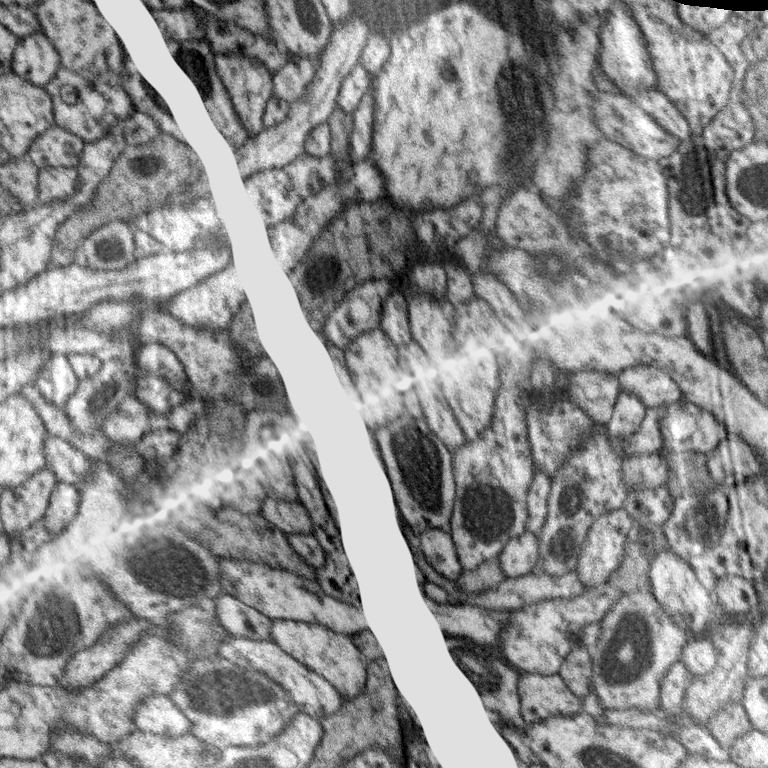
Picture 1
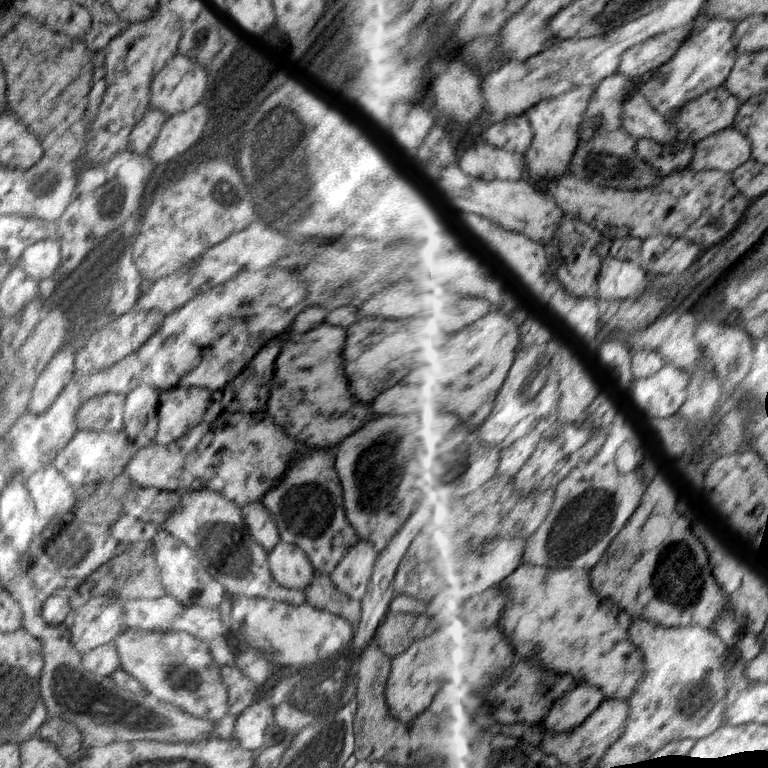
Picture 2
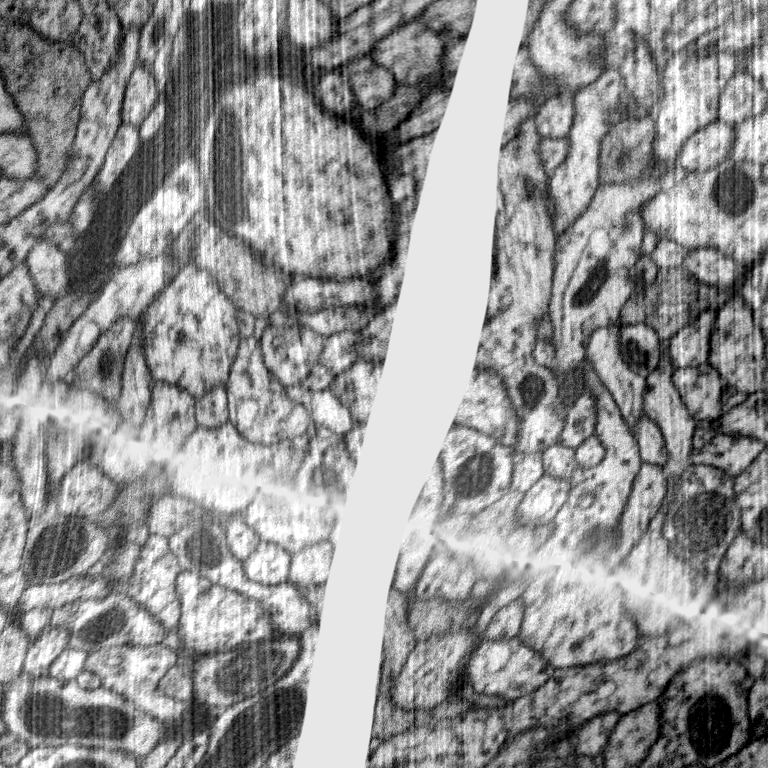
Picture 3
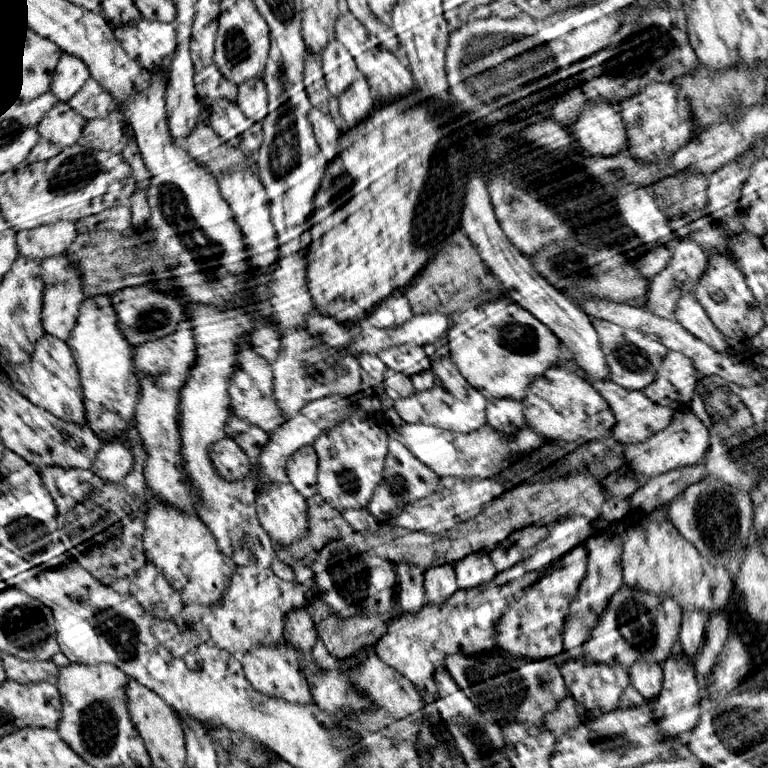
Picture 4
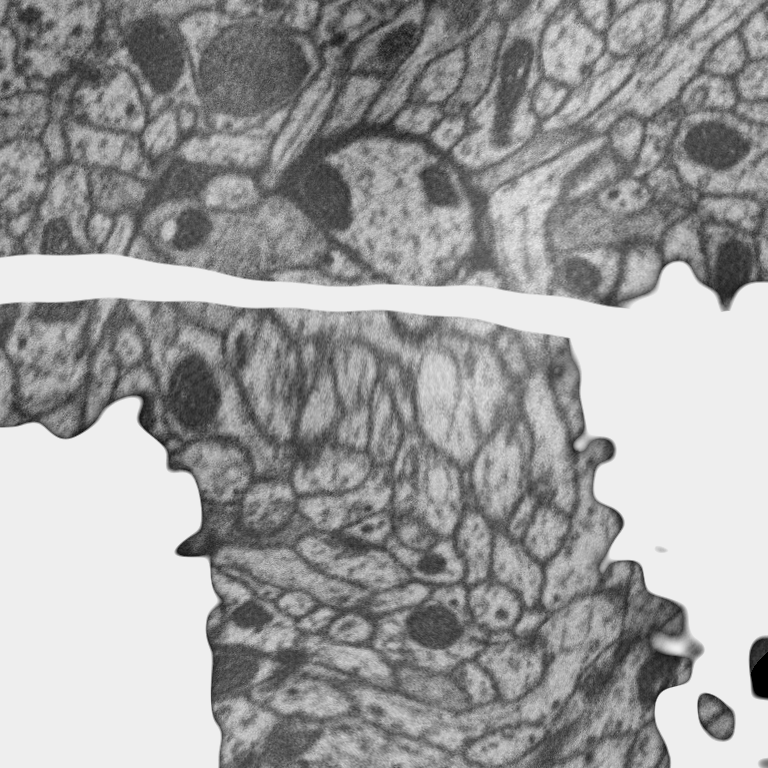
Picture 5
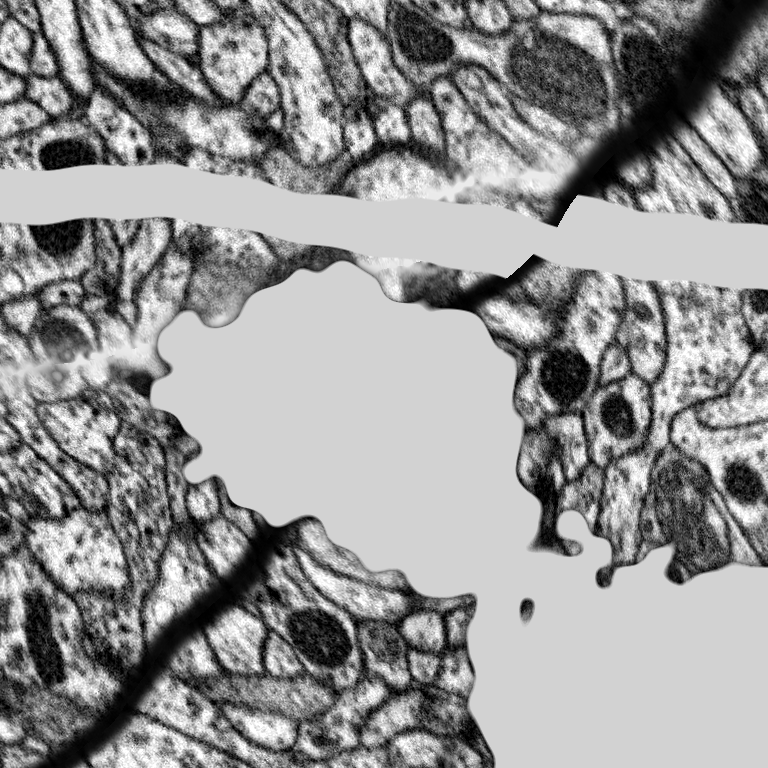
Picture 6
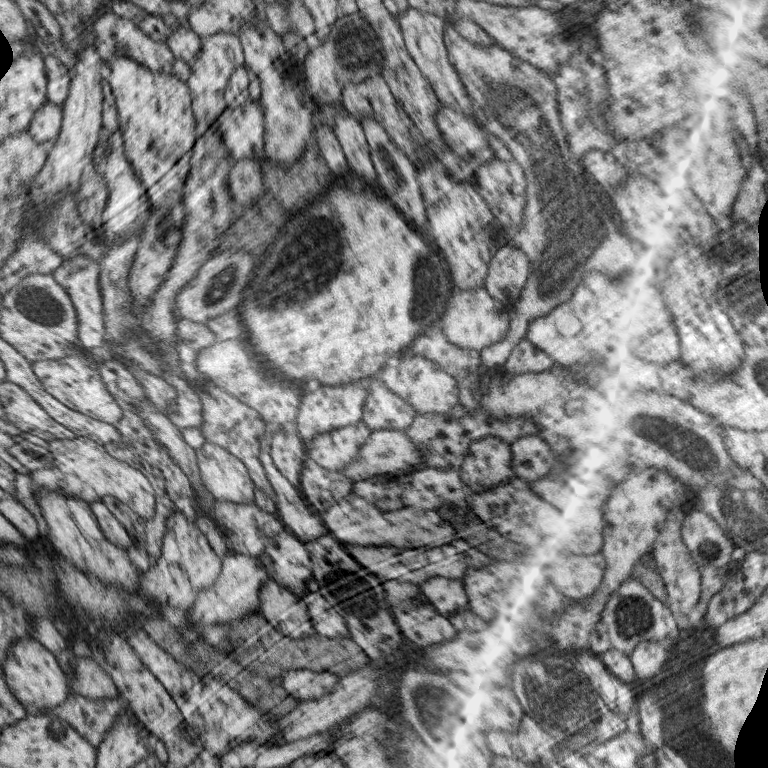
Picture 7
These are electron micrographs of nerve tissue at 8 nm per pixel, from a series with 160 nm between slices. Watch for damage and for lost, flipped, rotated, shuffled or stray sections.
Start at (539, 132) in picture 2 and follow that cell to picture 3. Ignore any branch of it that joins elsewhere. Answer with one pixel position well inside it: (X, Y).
(573, 188)

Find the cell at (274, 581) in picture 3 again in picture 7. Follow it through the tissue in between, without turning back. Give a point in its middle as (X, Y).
(445, 594)

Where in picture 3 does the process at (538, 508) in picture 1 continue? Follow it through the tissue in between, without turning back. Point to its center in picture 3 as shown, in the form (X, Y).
(243, 542)

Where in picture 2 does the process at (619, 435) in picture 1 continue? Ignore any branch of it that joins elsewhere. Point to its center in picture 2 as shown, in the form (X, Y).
(141, 421)

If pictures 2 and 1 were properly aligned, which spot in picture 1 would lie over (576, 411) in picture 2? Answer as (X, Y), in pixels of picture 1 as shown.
(214, 455)

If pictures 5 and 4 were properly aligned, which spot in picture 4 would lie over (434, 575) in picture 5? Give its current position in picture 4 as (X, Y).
(350, 504)

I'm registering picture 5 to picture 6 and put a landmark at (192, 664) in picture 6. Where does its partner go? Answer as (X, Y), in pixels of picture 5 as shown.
(547, 699)

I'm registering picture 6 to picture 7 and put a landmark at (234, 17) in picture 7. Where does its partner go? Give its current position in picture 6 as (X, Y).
(261, 28)

